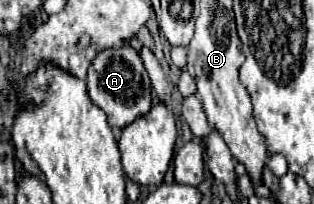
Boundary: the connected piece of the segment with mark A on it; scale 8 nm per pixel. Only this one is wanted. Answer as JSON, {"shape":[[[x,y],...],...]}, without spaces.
{"shape":[[[129,45],[119,51],[105,49],[97,55],[87,71],[87,93],[91,101],[101,111],[105,111],[111,129],[127,127],[129,123],[133,123],[133,119],[149,113],[151,109],[151,81],[147,69],[143,67],[141,57]]]}

